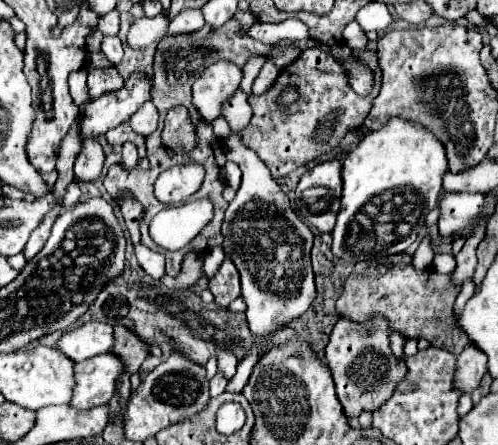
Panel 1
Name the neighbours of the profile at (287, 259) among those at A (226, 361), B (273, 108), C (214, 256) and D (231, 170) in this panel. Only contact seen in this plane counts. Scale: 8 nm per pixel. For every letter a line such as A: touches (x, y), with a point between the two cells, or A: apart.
A: touches (235, 370)
B: touches (257, 157)
C: touches (224, 251)
D: touches (240, 172)

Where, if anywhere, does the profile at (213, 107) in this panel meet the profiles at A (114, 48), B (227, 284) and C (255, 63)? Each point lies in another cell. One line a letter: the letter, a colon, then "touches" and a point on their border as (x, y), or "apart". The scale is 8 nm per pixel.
A: apart
B: apart
C: touches (240, 79)

